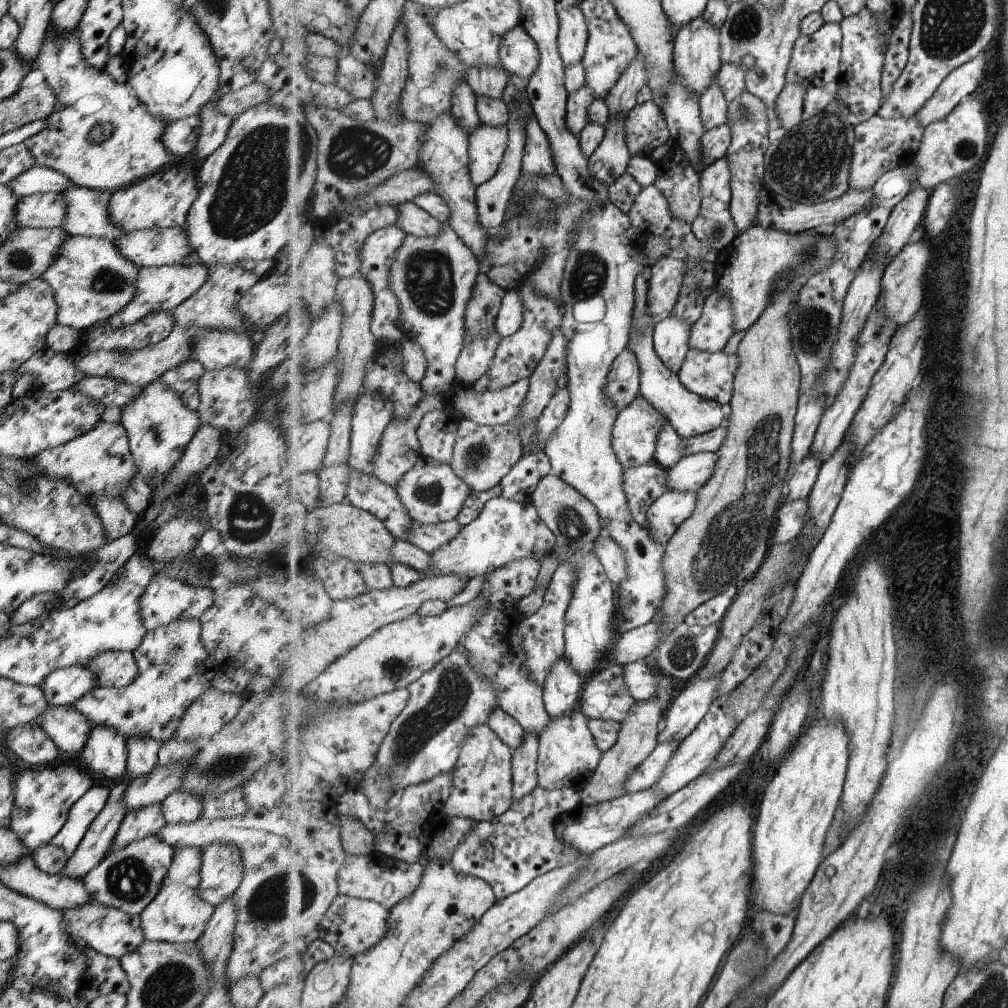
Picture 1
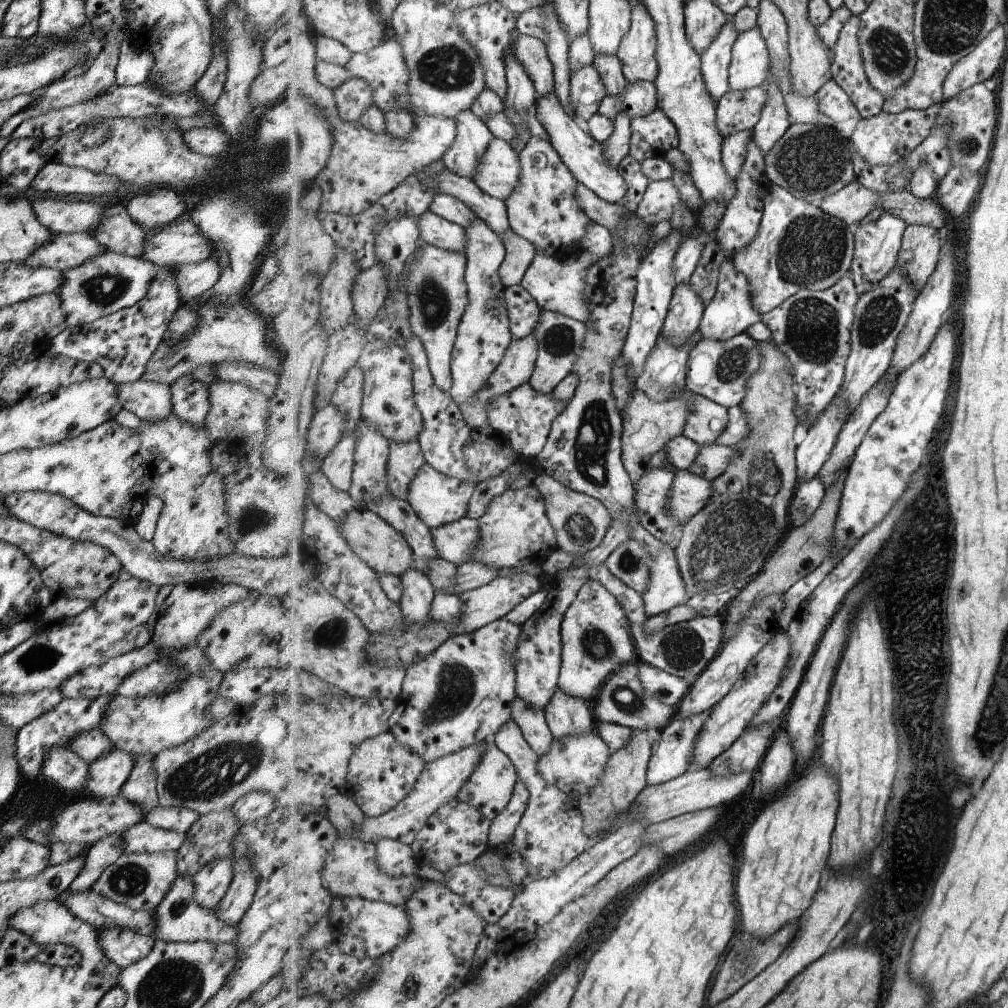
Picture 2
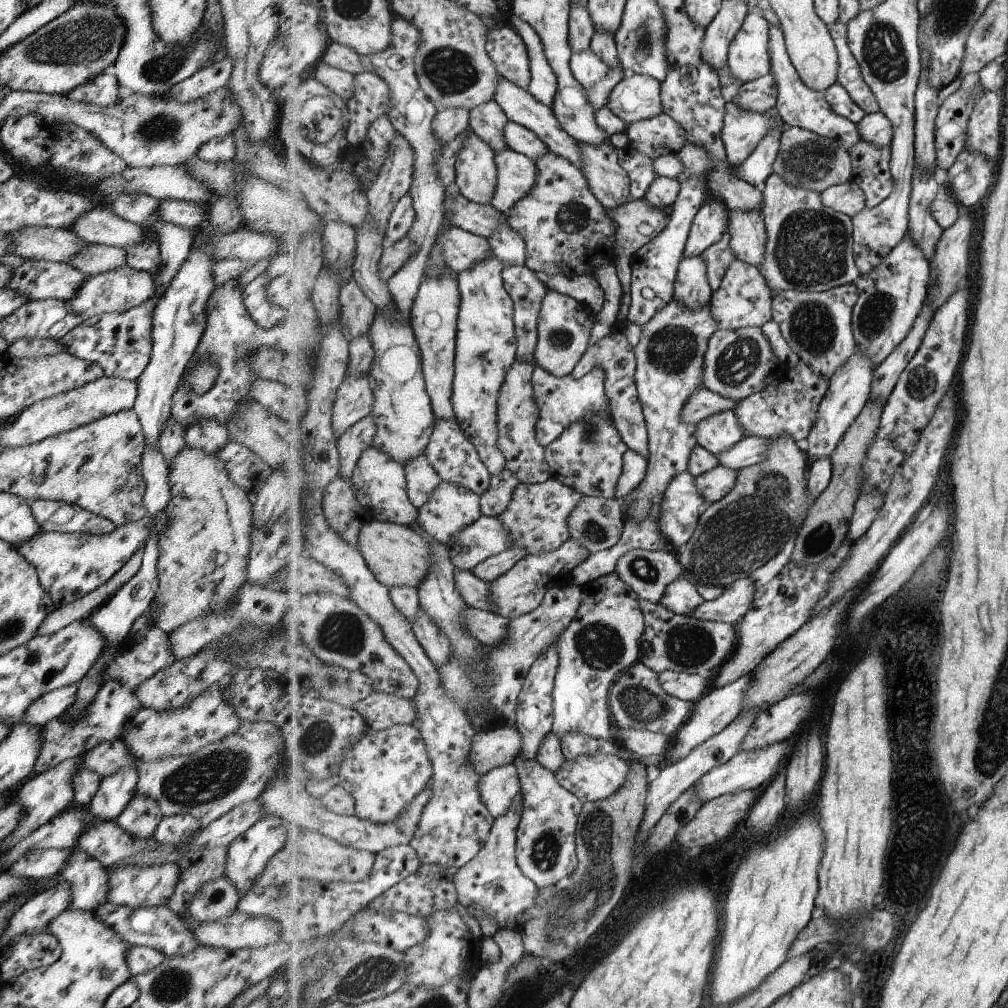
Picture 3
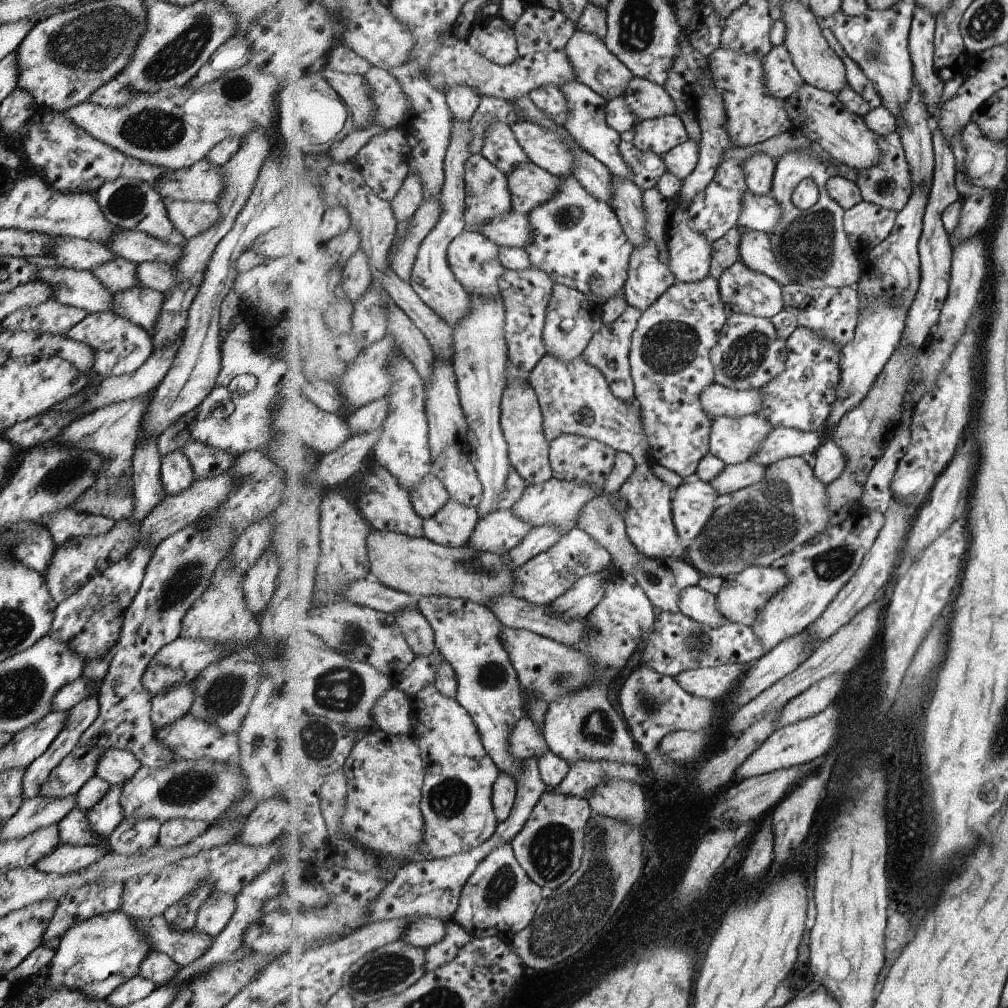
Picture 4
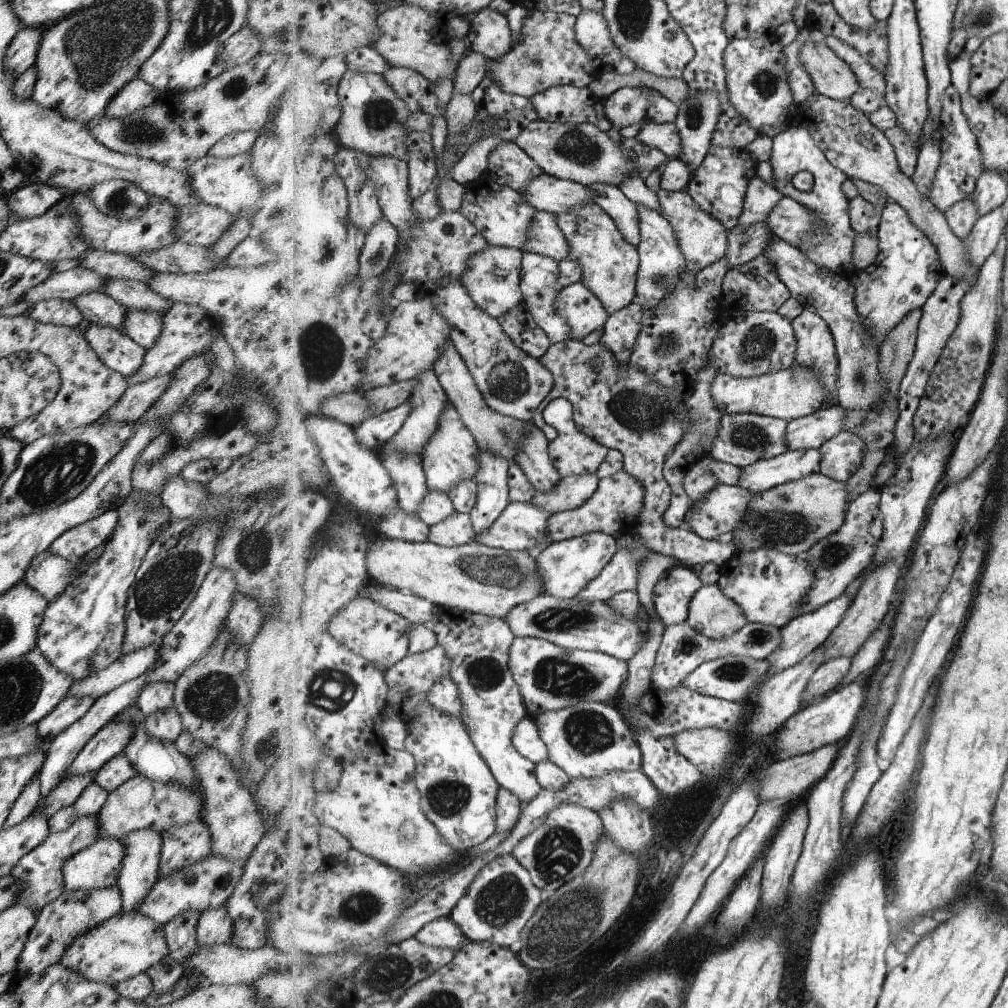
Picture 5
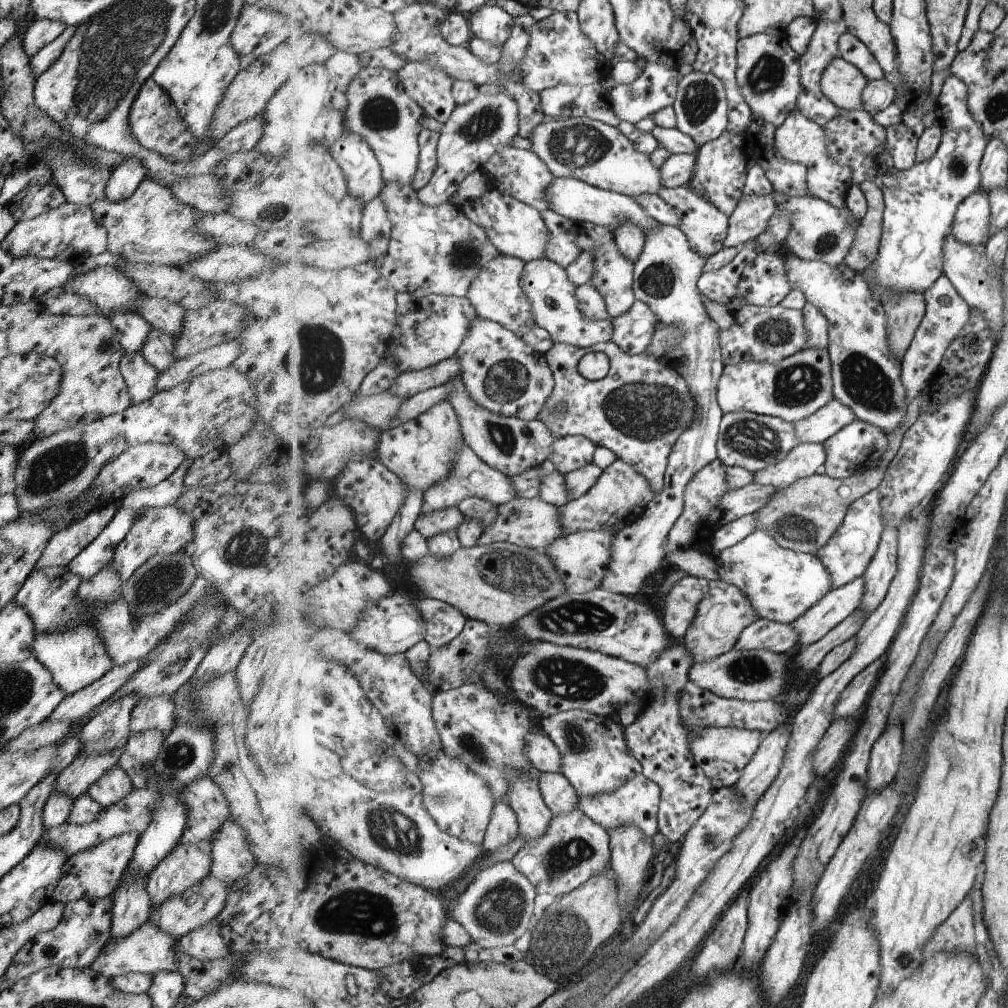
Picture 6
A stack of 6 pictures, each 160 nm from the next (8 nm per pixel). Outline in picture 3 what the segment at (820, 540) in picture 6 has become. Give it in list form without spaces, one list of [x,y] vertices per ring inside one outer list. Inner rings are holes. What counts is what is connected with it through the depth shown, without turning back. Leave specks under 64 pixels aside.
[[[781,435],[773,438],[772,445],[764,461],[756,465],[740,469],[733,490],[716,503],[712,503],[698,518],[696,531],[691,540],[676,549],[676,555],[682,564],[685,574],[695,583],[707,586],[729,587],[735,578],[755,572],[765,566],[765,562],[775,558],[781,552],[781,544],[791,540],[795,530],[791,528],[791,520],[799,518],[799,508],[802,517],[817,499],[811,499],[808,494],[808,476],[806,452],[799,450],[796,440],[791,435]]]

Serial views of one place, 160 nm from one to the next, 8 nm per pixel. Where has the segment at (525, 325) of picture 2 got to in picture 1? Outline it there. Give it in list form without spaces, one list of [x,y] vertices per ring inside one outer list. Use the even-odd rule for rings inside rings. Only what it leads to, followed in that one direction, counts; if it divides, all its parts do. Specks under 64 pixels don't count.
[[[517,289],[509,290],[505,295],[498,319],[496,330],[502,337],[512,337],[523,326],[525,305]]]

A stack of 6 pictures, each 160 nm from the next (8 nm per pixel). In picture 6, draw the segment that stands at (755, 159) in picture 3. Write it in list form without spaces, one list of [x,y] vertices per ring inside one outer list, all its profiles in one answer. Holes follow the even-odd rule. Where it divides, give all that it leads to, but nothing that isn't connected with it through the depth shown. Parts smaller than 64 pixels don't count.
[[[744,195],[730,216],[729,236],[724,246],[741,248],[746,242],[755,241],[768,229],[778,208],[775,195]]]

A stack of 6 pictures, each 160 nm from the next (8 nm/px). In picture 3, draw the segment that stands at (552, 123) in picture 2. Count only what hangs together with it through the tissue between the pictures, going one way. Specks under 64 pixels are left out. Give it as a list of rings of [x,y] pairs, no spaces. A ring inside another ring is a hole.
[[[581,144],[584,175],[593,194],[606,209],[623,206],[633,200],[628,172],[621,166],[619,149],[614,145]]]

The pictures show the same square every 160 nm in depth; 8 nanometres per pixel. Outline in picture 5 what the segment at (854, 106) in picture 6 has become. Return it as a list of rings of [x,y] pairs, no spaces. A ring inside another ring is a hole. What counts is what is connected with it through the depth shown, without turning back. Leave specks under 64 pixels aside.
[[[806,42],[801,47],[800,59],[811,75],[817,92],[829,98],[849,102],[861,88],[849,63],[826,43]]]

